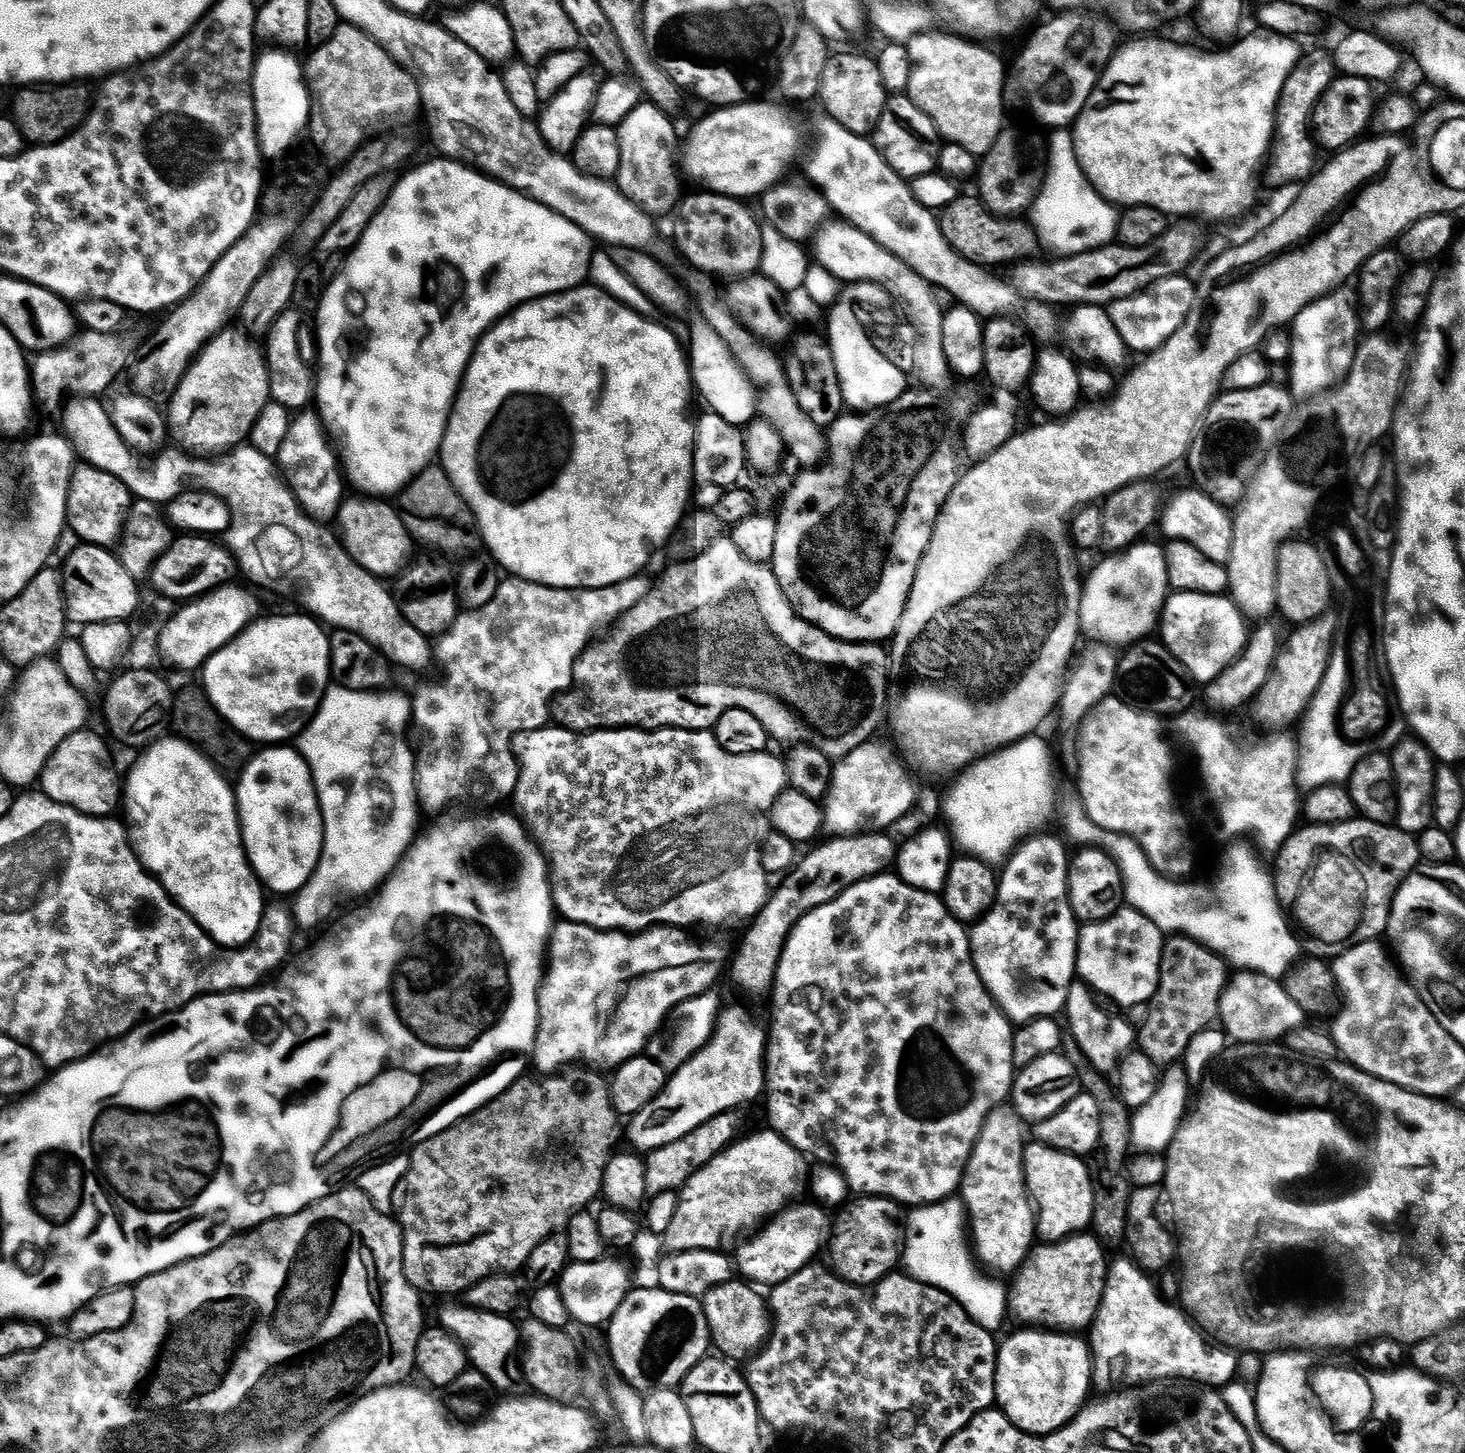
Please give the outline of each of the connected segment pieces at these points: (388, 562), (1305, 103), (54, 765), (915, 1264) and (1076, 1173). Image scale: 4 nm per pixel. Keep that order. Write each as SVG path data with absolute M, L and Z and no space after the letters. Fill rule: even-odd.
M384 498L345 499L340 505L338 521L339 535L344 549L370 574L381 578L399 577L409 567L414 541L404 525L404 518ZM410 559L410 560L408 560Z
M1328 58L1316 60L1308 68L1303 68L1297 67L1289 76L1278 106L1276 139L1266 172L1266 182L1274 190L1306 181L1316 170L1316 144L1310 137L1311 117L1338 74L1334 63Z
M72 730L59 741L38 779L43 795L76 808L88 816L111 817L122 804L122 788L116 785L116 768L108 744L96 732Z
M963 1199L941 1200L939 1204L924 1206L913 1212L916 1213L910 1216L910 1222L920 1228L920 1240L912 1239L912 1248L902 1248L902 1264L908 1267L905 1268L907 1275L941 1293L945 1293L947 1288L964 1288L964 1280L972 1280L972 1268L968 1268L969 1256L964 1256L964 1246L970 1242L970 1236L966 1231Z
M1040 1144L1034 1146L1029 1147L1025 1153L1024 1172L1028 1191L1038 1213L1037 1233L1041 1237L1044 1235L1043 1239L1048 1242L1064 1241L1077 1233L1083 1233L1093 1223L1094 1214L1095 1185L1089 1165L1085 1164L1080 1168L1084 1160L1071 1151L1063 1151L1061 1156L1052 1156L1055 1148ZM1048 1160L1056 1160L1056 1168L1060 1168L1060 1172L1068 1176L1068 1188L1064 1188L1064 1192L1052 1192L1052 1188L1048 1188L1048 1180L1044 1180L1044 1168L1048 1168Z

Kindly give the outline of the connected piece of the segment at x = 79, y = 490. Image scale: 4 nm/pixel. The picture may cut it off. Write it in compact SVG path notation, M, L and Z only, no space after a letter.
M81 467L73 471L68 483L67 527L76 531L80 535L79 539L87 544L115 549L125 539L124 508L128 510L133 507L134 497L127 486L110 473L95 467Z

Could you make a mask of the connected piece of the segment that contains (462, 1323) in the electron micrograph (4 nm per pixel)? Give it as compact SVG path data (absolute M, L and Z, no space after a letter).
M448 1306L443 1310L440 1320L445 1325L443 1327L462 1343L471 1365L485 1375L491 1387L500 1391L506 1384L506 1380L500 1380L500 1376L504 1376L504 1372L517 1372L522 1367L522 1334L519 1327L516 1328L513 1319L467 1306L461 1306L456 1310Z

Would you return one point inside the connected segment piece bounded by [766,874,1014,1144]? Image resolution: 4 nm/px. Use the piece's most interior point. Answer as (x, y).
(883, 960)

